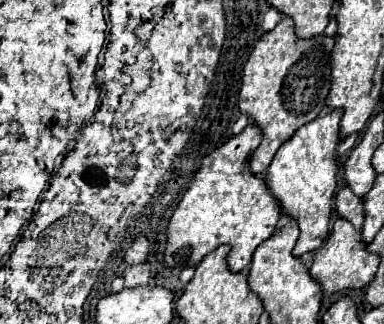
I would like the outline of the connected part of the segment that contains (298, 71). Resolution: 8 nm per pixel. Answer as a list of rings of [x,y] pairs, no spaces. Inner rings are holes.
[[[284,16],[274,30],[266,32],[254,46],[242,74],[242,90],[238,106],[248,114],[264,134],[262,144],[250,158],[250,168],[254,174],[262,174],[276,150],[304,124],[318,118],[326,106],[326,96],[332,88],[330,78],[330,56],[336,44],[336,36],[312,36],[298,38],[294,32],[294,20]]]

